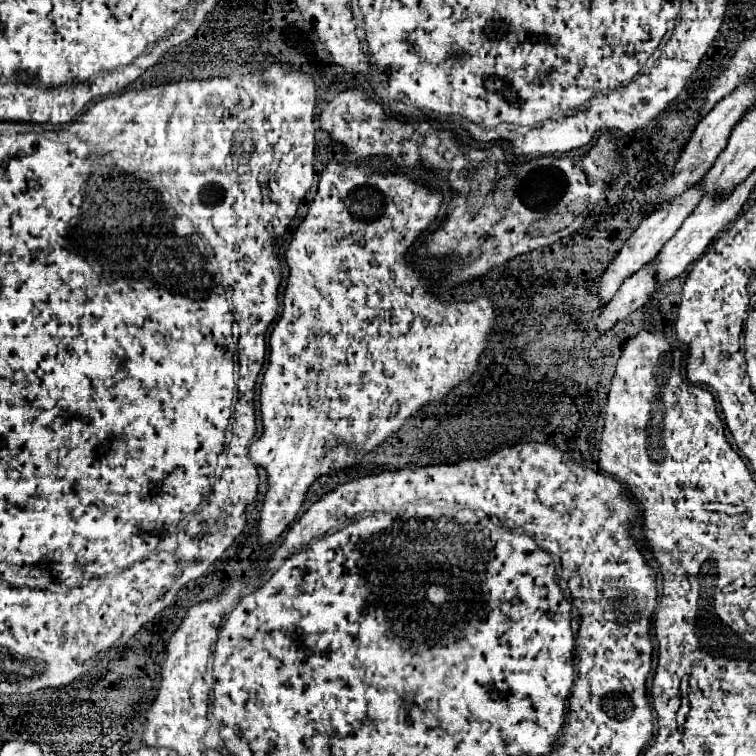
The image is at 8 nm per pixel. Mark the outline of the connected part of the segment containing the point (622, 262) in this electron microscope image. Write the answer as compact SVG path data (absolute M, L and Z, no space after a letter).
M694 184L694 186L690 186L680 198L676 198L676 200L670 202L670 204L666 204L666 206L660 208L658 212L654 212L652 216L648 216L648 218L634 230L634 234L626 240L626 244L620 248L620 252L616 254L616 258L606 266L604 274L600 276L600 286L598 286L600 306L606 306L606 304L612 300L612 296L618 292L620 284L622 284L628 276L632 276L632 272L638 272L644 264L648 264L648 262L654 260L654 256L656 256L658 250L664 246L664 242L670 240L670 238L674 236L674 232L680 228L680 224L694 212L694 208L698 206L700 198L702 198L700 184Z

